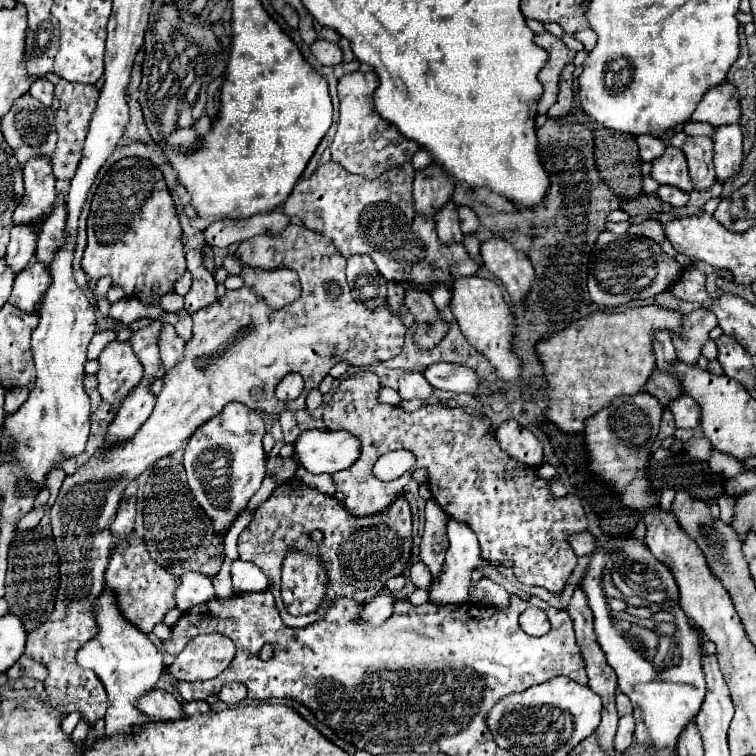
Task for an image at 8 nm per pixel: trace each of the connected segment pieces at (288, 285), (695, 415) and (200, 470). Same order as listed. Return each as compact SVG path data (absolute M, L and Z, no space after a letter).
M227 256L223 262L223 268L227 274L237 274L243 278L245 286L249 290L255 290L271 308L283 308L301 294L299 278L293 270L281 268L281 270L253 270L243 266L235 256Z
M687 394L679 396L677 400L673 400L669 404L669 408L671 408L671 412L675 416L675 424L679 428L697 428L701 424L701 408L691 396L687 396Z
M231 402L219 416L207 420L189 438L183 460L187 484L207 516L213 518L215 530L219 532L231 526L235 516L245 508L247 500L259 490L265 478L265 450L261 444L263 434L263 418L241 402Z

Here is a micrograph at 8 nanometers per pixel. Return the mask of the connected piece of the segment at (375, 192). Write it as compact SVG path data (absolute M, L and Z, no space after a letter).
M329 160L309 176L301 178L283 212L297 216L309 230L321 230L331 240L343 258L353 254L371 256L383 278L389 282L413 282L421 288L435 284L453 284L455 278L473 276L479 264L473 262L463 244L441 244L435 232L435 222L421 218L413 210L411 182L415 168L411 162L383 172L379 178L363 178L343 170L337 162Z

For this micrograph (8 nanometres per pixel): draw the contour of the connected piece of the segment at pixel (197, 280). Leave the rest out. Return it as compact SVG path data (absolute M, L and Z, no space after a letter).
M187 250L187 270L193 274L191 292L185 296L185 310L195 314L203 306L209 306L217 300L213 274L203 264L203 254L199 250Z

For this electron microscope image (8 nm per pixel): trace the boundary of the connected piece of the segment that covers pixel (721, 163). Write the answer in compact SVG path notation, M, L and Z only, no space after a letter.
M727 124L719 126L715 136L715 172L717 172L717 182L725 184L733 180L743 166L743 134L739 124Z

